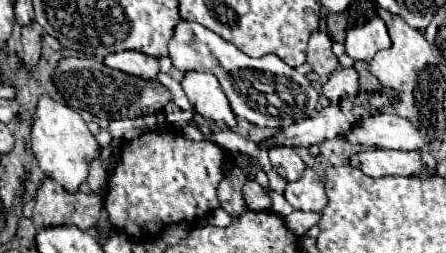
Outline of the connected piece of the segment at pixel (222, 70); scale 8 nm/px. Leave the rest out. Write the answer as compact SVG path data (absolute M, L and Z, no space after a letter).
M180 19L174 27L174 35L168 41L168 51L172 65L180 71L204 71L216 75L222 91L226 93L234 115L246 119L256 127L288 127L316 113L318 93L312 89L310 81L298 73L294 67L286 65L276 55L264 55L252 59L244 55L238 47L224 41L220 35L208 31L200 23Z

